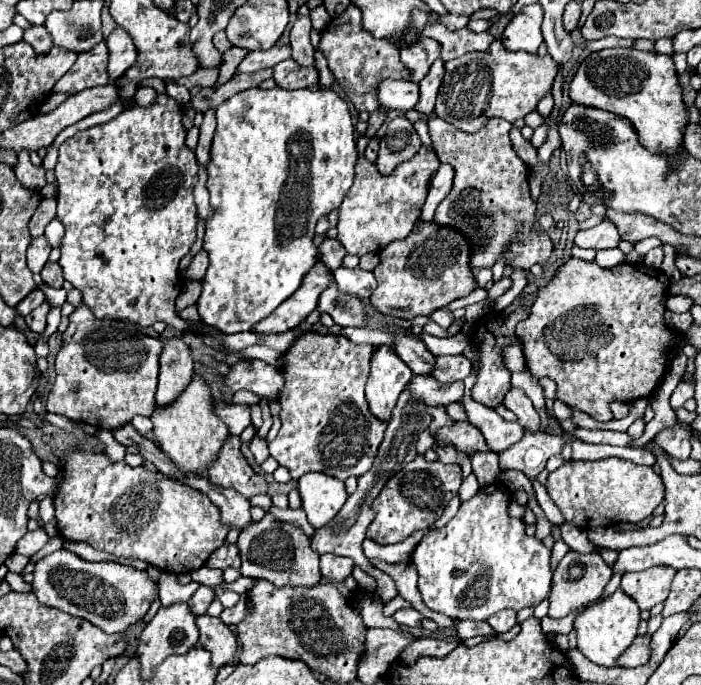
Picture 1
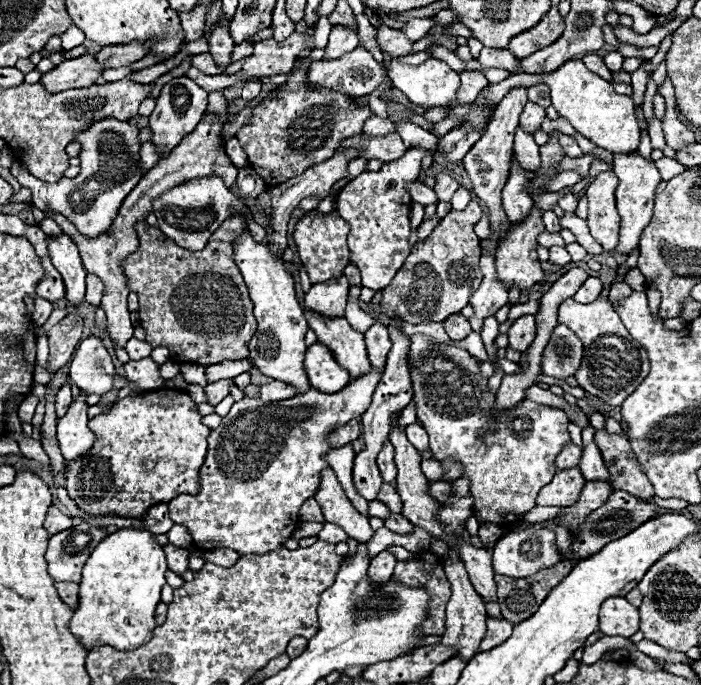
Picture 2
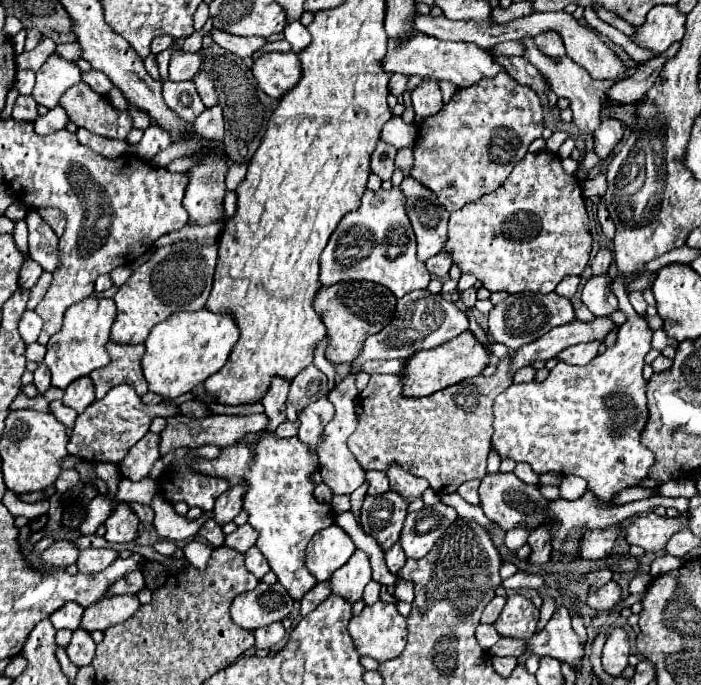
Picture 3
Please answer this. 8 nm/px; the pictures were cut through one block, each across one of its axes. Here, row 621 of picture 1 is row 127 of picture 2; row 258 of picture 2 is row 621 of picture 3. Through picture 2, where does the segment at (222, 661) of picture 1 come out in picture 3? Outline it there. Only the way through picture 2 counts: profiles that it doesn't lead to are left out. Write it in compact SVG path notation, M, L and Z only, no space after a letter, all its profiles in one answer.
M134 594L102 598L84 610L82 628L88 632L94 632L94 630L104 632L114 624L126 622L138 610L138 606L140 606L140 602L136 600Z

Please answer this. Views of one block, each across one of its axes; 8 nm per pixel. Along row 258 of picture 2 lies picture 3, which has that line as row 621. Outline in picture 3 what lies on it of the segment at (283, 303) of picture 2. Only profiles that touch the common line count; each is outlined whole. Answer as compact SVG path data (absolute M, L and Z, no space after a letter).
M260 582L254 590L236 596L230 612L238 626L256 630L272 622L282 622L292 612L292 598L278 582L274 586Z

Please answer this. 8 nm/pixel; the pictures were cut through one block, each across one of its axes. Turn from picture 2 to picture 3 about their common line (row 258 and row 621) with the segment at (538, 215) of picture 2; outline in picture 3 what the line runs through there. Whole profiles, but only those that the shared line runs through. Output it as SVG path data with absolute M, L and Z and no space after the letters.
M510 596L494 628L500 636L530 640L538 626L538 608L526 596Z

